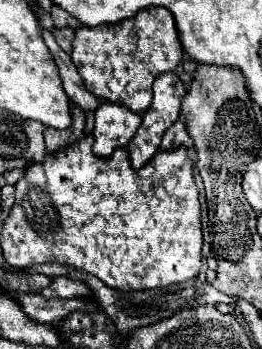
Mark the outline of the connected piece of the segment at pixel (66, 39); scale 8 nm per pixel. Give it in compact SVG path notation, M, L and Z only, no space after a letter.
M55 30L55 40L61 46L61 50L65 50L67 54L71 52L71 42L73 42L73 30Z

